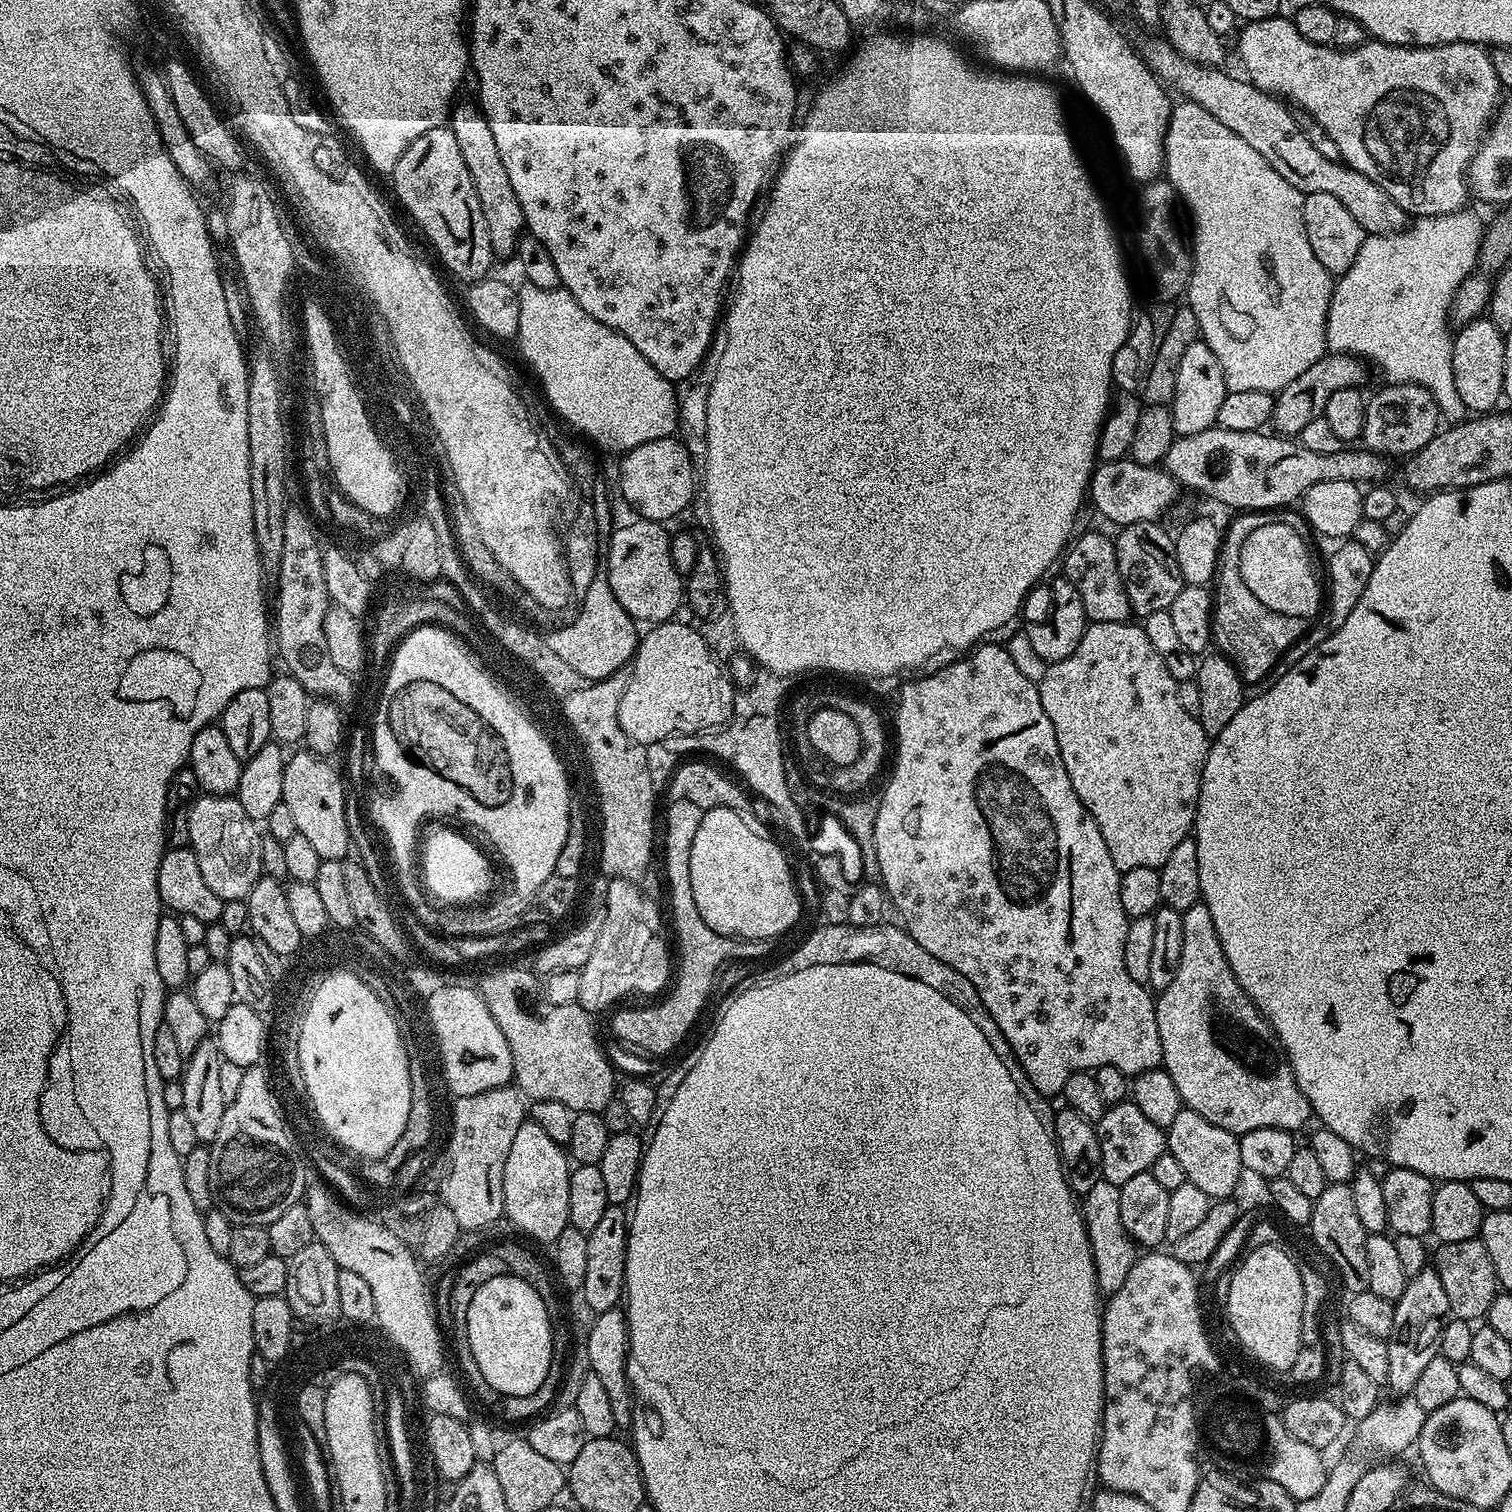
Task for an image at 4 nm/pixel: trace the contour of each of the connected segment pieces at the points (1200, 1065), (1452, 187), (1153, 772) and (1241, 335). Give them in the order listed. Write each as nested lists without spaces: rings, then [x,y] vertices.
[[[1203,902],[1190,906],[1182,913],[1182,962],[1178,962],[1178,974],[1174,982],[1159,993],[1156,1000],[1156,1017],[1158,1018],[1158,1038],[1162,1038],[1163,1069],[1174,1078],[1178,1086],[1181,1105],[1222,1126],[1222,1130],[1232,1132],[1236,1137],[1245,1136],[1250,1130],[1286,1130],[1293,1134],[1314,1113],[1306,1094],[1298,1086],[1280,1047],[1280,1039],[1268,1021],[1264,1019],[1254,1002],[1238,986],[1226,954],[1222,954],[1222,942],[1214,930],[1214,918]]]
[[[1283,15],[1271,16],[1269,20],[1254,20],[1245,23],[1239,29],[1240,32],[1240,64],[1244,67],[1243,75],[1248,83],[1253,84],[1258,90],[1267,92],[1269,96],[1283,98],[1312,115],[1334,138],[1334,143],[1340,151],[1340,159],[1349,168],[1366,174],[1370,182],[1378,182],[1398,206],[1408,213],[1409,217],[1419,218],[1422,216],[1437,216],[1438,214],[1450,214],[1465,207],[1469,203],[1470,193],[1468,190],[1468,164],[1476,156],[1476,149],[1480,146],[1488,125],[1492,123],[1492,117],[1502,100],[1502,85],[1498,74],[1494,74],[1491,55],[1479,44],[1467,44],[1466,42],[1454,42],[1453,44],[1439,44],[1429,48],[1399,48],[1393,44],[1383,44],[1381,40],[1369,39],[1357,48],[1345,48],[1343,50],[1327,44],[1315,44],[1306,42],[1302,34],[1298,34],[1295,23],[1291,19],[1283,20]]]
[[[1122,622],[1089,623],[1088,629],[1082,634],[1082,642],[1078,642],[1078,650],[1074,650],[1074,654],[1070,654],[1070,658],[1062,658],[1057,664],[1047,665],[1043,670],[1045,671],[1044,677],[1039,677],[1038,680],[1040,697],[1042,698],[1042,710],[1046,710],[1046,718],[1050,718],[1050,722],[1054,726],[1054,734],[1058,738],[1058,750],[1062,754],[1062,766],[1066,766],[1066,774],[1070,774],[1070,786],[1074,786],[1074,794],[1078,794],[1078,798],[1086,806],[1086,810],[1092,815],[1094,822],[1098,822],[1098,830],[1102,830],[1102,838],[1106,838],[1106,850],[1110,850],[1110,858],[1114,862],[1114,866],[1122,874],[1126,870],[1134,870],[1134,866],[1146,866],[1147,868],[1159,870],[1166,862],[1166,858],[1170,858],[1170,854],[1178,847],[1178,842],[1189,839],[1190,833],[1193,831],[1196,822],[1198,794],[1200,793],[1200,779],[1202,778],[1204,763],[1208,757],[1208,746],[1210,743],[1210,738],[1206,734],[1206,730],[1202,730],[1199,719],[1190,714],[1186,714],[1186,710],[1182,710],[1182,706],[1178,702],[1178,690],[1176,689],[1178,681],[1170,674],[1170,670],[1166,670],[1166,662],[1162,662],[1162,658],[1158,658],[1154,646],[1150,646],[1150,638],[1146,638],[1146,630],[1136,622],[1126,624]]]
[[[1180,102],[1172,109],[1172,117],[1168,120],[1168,133],[1164,138],[1164,166],[1163,171],[1166,173],[1167,183],[1171,184],[1175,195],[1184,199],[1184,204],[1188,207],[1188,212],[1192,215],[1192,236],[1190,240],[1190,255],[1192,258],[1192,271],[1188,278],[1188,286],[1186,289],[1186,304],[1192,309],[1194,318],[1198,318],[1198,326],[1200,327],[1200,335],[1204,343],[1210,346],[1210,350],[1214,350],[1214,358],[1218,358],[1218,366],[1222,366],[1222,374],[1224,381],[1230,392],[1241,392],[1242,390],[1262,390],[1273,394],[1279,393],[1281,388],[1290,386],[1290,382],[1294,382],[1294,378],[1298,378],[1298,374],[1302,374],[1305,370],[1310,370],[1310,366],[1314,366],[1326,355],[1328,343],[1326,342],[1326,318],[1328,317],[1328,307],[1330,306],[1330,298],[1334,287],[1334,277],[1332,273],[1326,270],[1326,266],[1322,266],[1322,262],[1318,262],[1318,258],[1314,258],[1314,250],[1310,250],[1310,238],[1306,238],[1306,226],[1302,218],[1302,206],[1304,205],[1305,193],[1300,192],[1294,186],[1290,186],[1290,182],[1286,182],[1286,178],[1282,178],[1282,174],[1278,174],[1278,170],[1274,170],[1270,166],[1270,162],[1266,162],[1266,158],[1262,158],[1262,154],[1258,154],[1258,150],[1254,150],[1254,146],[1249,146],[1247,142],[1242,142],[1242,138],[1238,138],[1238,134],[1234,134],[1234,130],[1226,130],[1226,126],[1222,126],[1222,122],[1218,122],[1218,118],[1214,118],[1205,108],[1193,104],[1191,102]]]

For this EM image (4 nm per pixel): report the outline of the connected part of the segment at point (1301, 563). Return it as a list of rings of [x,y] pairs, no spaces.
[[[1260,528],[1260,532],[1244,544],[1244,580],[1248,580],[1248,588],[1252,588],[1264,604],[1272,604],[1272,608],[1280,608],[1280,612],[1319,613],[1322,584],[1316,581],[1309,546],[1308,540],[1296,540],[1288,528]]]

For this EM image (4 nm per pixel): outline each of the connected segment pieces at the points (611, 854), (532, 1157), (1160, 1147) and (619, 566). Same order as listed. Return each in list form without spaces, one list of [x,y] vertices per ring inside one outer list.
[[[624,670],[615,672],[605,680],[593,682],[588,689],[584,689],[584,712],[574,706],[574,710],[563,710],[563,719],[574,722],[571,731],[579,747],[591,753],[600,792],[603,792],[604,806],[598,812],[598,818],[604,823],[600,864],[609,877],[636,882],[652,860],[652,835],[658,832],[658,828],[652,825],[656,816],[658,820],[658,789],[654,782],[650,782],[650,770],[646,770],[645,745],[630,739],[618,722],[618,702],[622,702],[627,685],[628,672]]]
[[[530,1118],[518,1126],[510,1154],[506,1157],[506,1170],[502,1174],[504,1216],[520,1232],[532,1240],[541,1240],[544,1246],[569,1227],[570,1210],[570,1156],[565,1145],[554,1142],[538,1122]]]
[[[1131,1102],[1105,1107],[1103,1118],[1096,1124],[1096,1133],[1102,1146],[1103,1179],[1111,1184],[1125,1184],[1134,1174],[1151,1170],[1157,1158],[1166,1151],[1165,1129],[1154,1126],[1154,1122]]]
[[[632,518],[608,538],[606,563],[610,590],[614,590],[614,598],[622,602],[622,610],[644,626],[671,621],[686,600],[685,581],[678,570],[674,570],[674,562],[670,562],[672,537],[669,529],[664,528],[667,527],[663,523],[654,520]]]

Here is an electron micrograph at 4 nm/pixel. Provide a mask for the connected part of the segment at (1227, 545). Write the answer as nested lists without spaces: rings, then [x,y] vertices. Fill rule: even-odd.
[[[1252,510],[1237,516],[1240,517],[1226,528],[1220,549],[1220,566],[1214,581],[1212,634],[1215,647],[1220,647],[1217,649],[1239,670],[1245,685],[1254,686],[1280,661],[1285,650],[1308,631],[1308,627],[1300,624],[1300,620],[1284,620],[1284,616],[1272,616],[1272,612],[1264,612],[1264,608],[1260,608],[1260,604],[1248,596],[1248,588],[1240,584],[1240,576],[1236,576],[1240,544],[1244,544],[1244,536],[1248,536],[1256,524],[1264,524],[1264,510]]]

